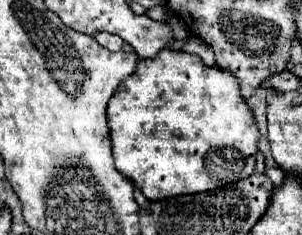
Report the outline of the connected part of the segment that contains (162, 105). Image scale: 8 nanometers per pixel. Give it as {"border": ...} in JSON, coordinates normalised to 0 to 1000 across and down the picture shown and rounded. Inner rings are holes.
{"border":[[[540,204],[513,247],[460,255],[447,306],[407,340],[407,374],[354,451],[387,723],[427,749],[500,860],[732,800],[831,749],[858,647],[858,545],[838,468],[791,400],[785,332],[758,298],[685,281],[646,230]]]}

